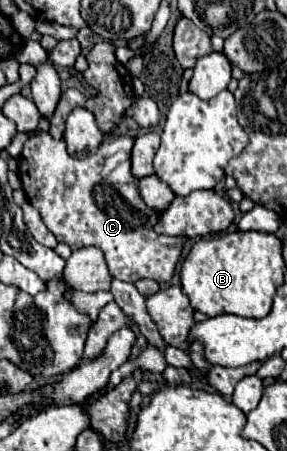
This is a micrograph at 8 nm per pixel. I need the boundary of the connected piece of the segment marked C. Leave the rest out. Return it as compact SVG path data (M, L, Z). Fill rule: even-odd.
M49 131L29 133L29 139L23 143L17 173L19 173L21 187L23 187L29 203L41 213L43 223L57 237L59 243L67 243L73 251L87 247L87 245L99 247L105 253L109 273L115 279L135 283L143 277L147 277L157 283L167 283L167 281L171 281L171 277L175 273L175 265L181 257L183 239L159 235L153 231L153 225L159 221L159 213L155 209L147 207L137 191L137 177L131 175L131 159L129 159L131 147L133 147L131 137L117 137L109 143L101 143L97 153L83 157L83 159L75 159L67 153L65 141L53 139L49 135ZM65 173L77 175L77 183L73 185L73 189L65 187Z

